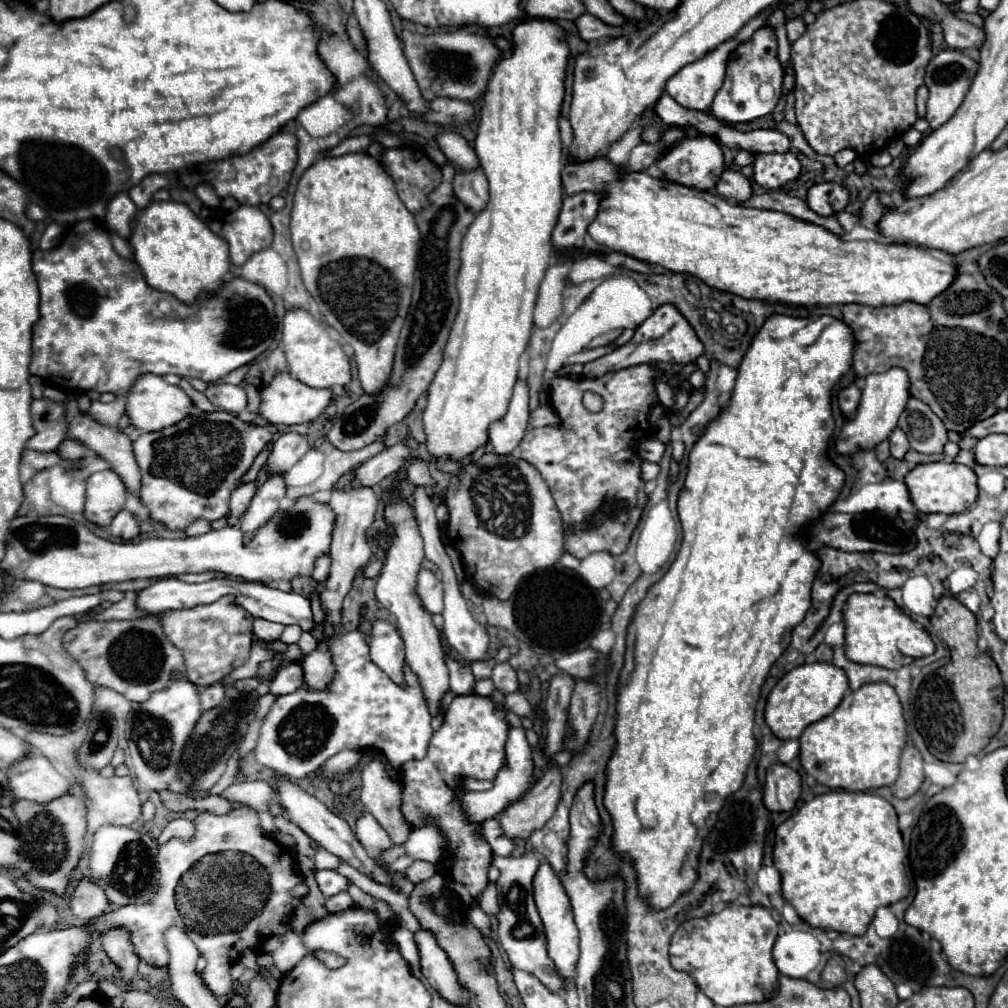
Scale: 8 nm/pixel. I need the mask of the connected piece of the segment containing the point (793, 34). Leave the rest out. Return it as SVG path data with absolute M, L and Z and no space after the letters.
M802 17L788 20L786 25L787 37L791 43L796 41L806 31L807 25Z

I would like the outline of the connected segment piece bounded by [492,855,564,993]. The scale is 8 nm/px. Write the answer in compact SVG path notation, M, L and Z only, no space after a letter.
M494 855L492 865L500 869L500 877L496 881L498 887L498 903L500 911L496 915L498 919L498 943L506 951L510 963L514 969L522 969L526 973L532 973L552 989L552 993L560 993L564 989L564 977L556 973L556 965L552 965L552 959L548 957L546 941L544 941L544 925L536 911L534 897L532 897L532 877L540 865L540 861L534 855L522 855L522 857L500 857Z

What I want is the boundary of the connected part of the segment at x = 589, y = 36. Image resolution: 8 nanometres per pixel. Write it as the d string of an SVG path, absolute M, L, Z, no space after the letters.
M590 13L580 15L576 19L576 27L578 27L578 33L584 41L598 41L602 37L620 37L624 33L622 27L604 25L598 17L592 17Z

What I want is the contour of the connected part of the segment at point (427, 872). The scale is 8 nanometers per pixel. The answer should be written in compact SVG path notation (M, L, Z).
M414 861L414 863L406 869L406 877L408 877L412 883L426 881L426 879L430 879L434 873L436 873L436 869L434 869L434 865L428 863L428 861Z

